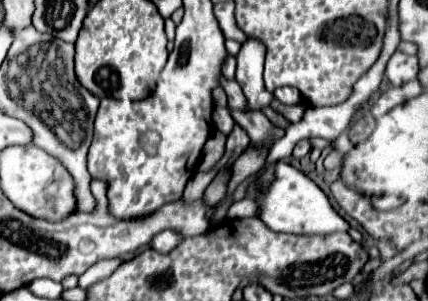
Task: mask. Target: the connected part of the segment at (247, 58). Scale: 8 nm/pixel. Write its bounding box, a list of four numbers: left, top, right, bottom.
[235,38,273,112]

